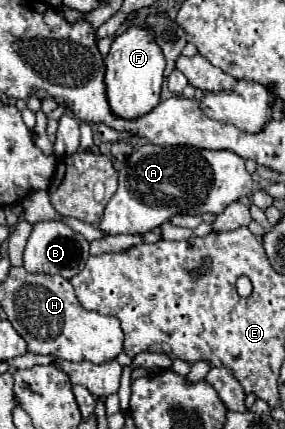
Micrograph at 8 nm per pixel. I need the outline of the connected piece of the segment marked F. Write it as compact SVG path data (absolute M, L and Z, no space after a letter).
M144 26L128 28L124 34L116 36L106 56L106 74L104 74L110 112L124 120L136 120L140 116L146 116L152 108L156 108L156 104L160 102L164 66L166 66L164 56L158 44L154 42L152 34Z

